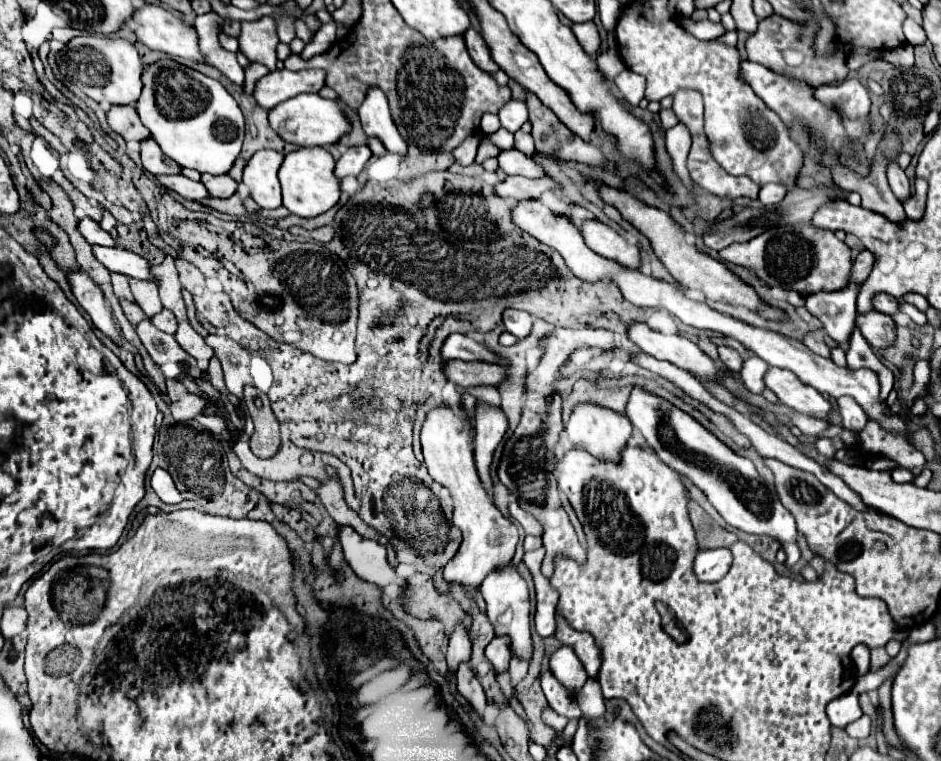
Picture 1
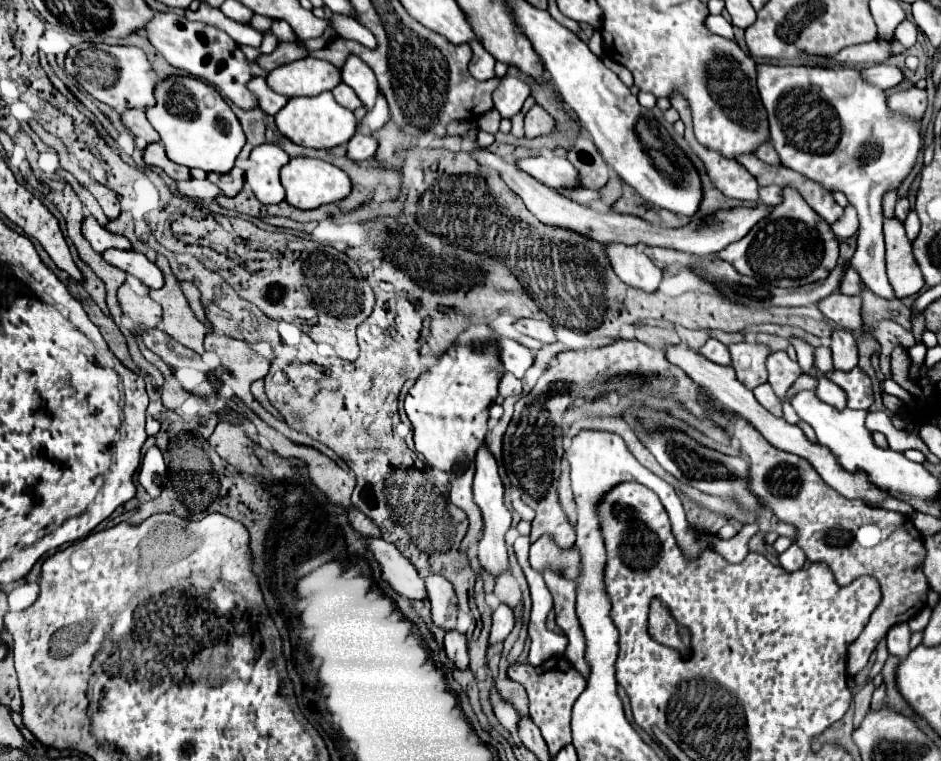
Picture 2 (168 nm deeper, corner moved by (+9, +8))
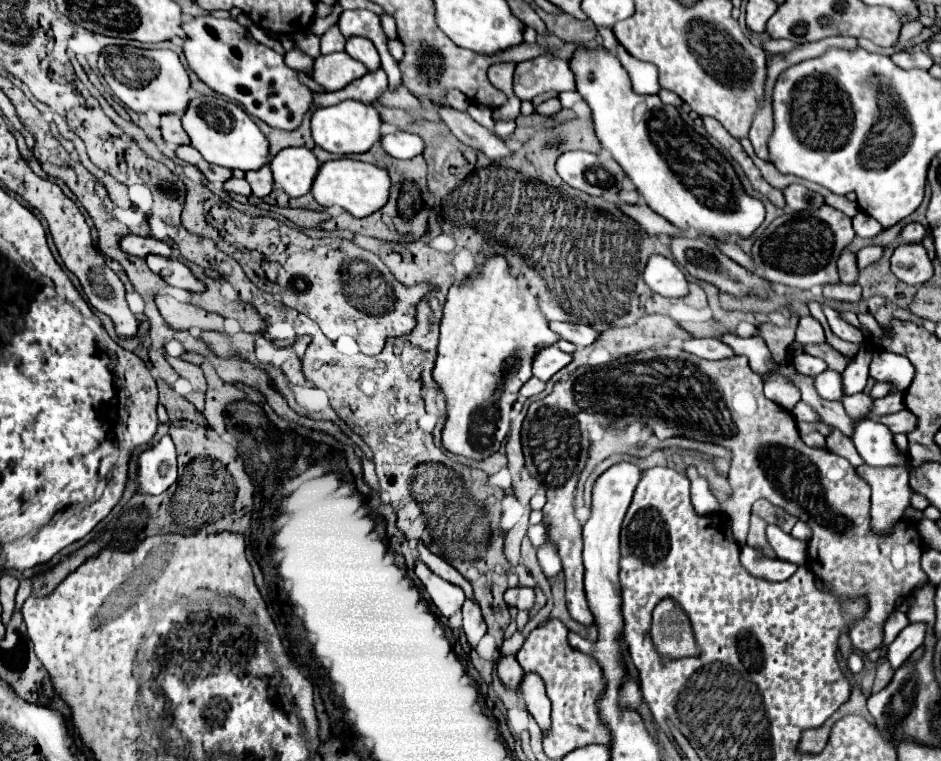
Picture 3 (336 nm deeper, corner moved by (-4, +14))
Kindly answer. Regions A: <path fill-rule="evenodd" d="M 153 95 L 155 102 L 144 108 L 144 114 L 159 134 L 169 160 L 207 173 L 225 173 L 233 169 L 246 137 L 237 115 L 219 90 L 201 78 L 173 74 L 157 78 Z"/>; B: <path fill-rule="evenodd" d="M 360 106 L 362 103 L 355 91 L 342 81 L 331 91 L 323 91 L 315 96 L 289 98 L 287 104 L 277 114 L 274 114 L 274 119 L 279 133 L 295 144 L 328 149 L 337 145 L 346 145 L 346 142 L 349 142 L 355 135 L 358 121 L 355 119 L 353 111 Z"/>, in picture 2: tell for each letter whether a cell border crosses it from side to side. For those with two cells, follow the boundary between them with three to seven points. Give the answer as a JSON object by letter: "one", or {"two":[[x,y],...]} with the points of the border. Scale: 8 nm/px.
{"A":"one","B":{"two":[[329,91],[336,101],[352,111]]}}

